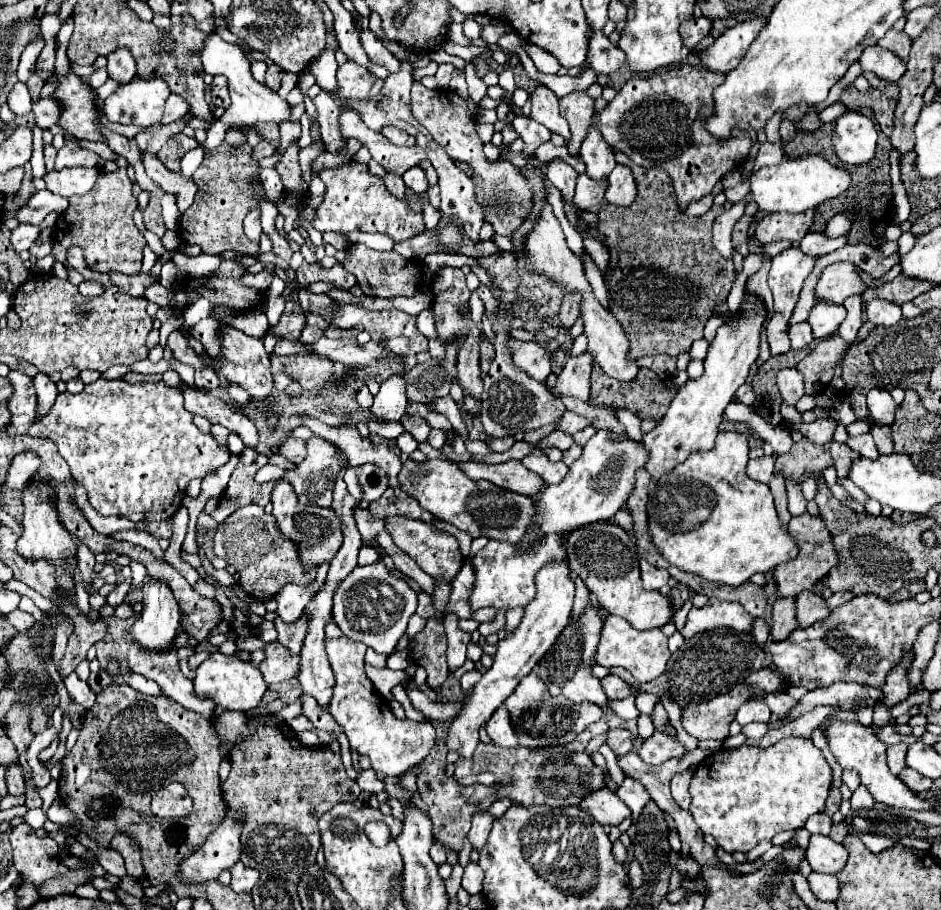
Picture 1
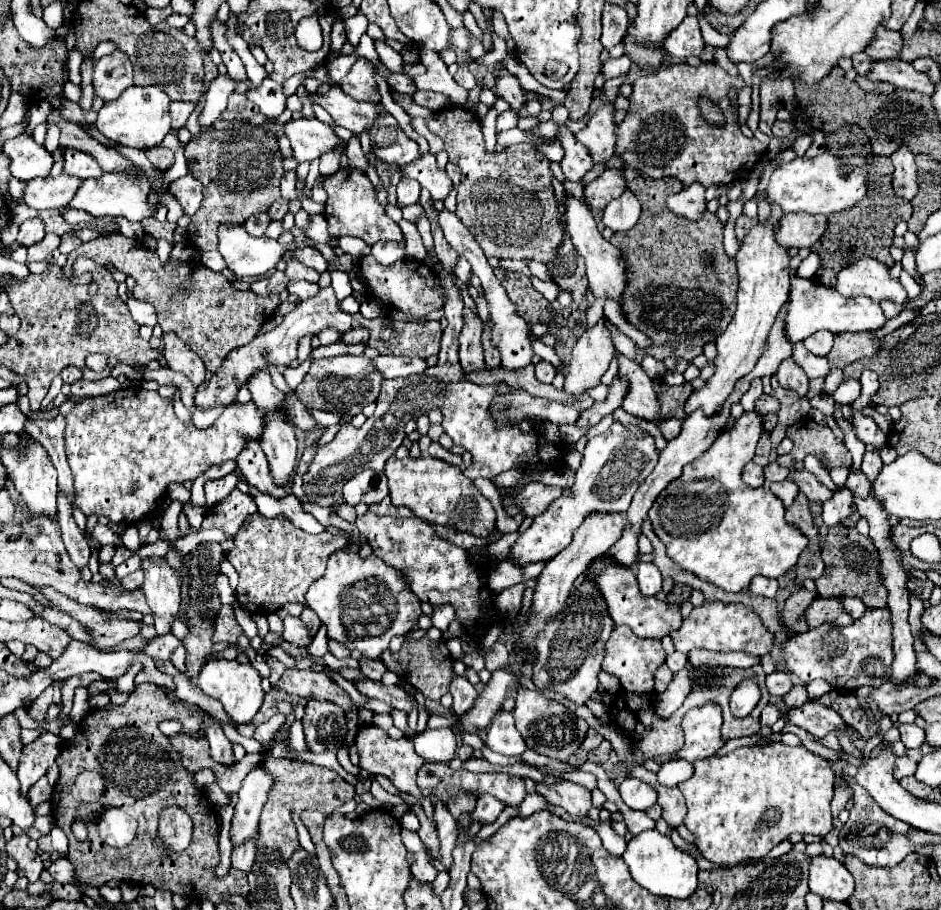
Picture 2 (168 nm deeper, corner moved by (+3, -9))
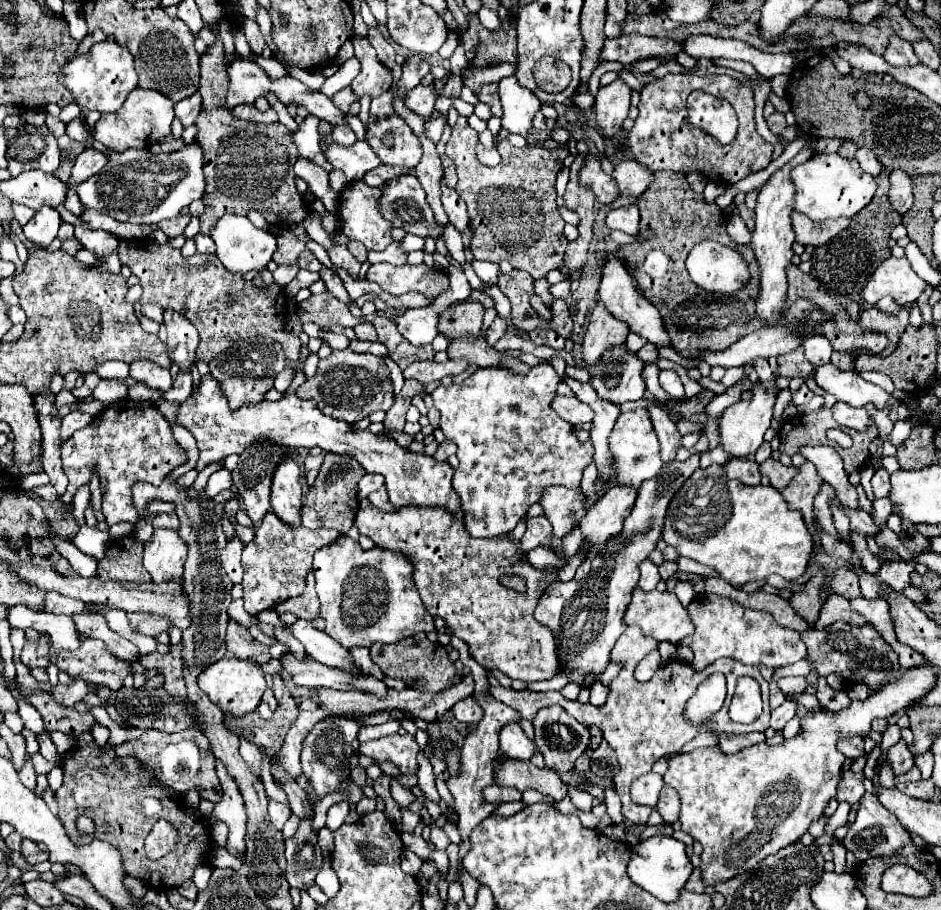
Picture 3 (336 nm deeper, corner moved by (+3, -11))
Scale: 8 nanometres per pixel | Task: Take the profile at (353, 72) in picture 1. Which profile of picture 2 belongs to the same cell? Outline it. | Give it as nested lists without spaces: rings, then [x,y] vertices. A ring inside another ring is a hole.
[[[359,57],[351,67],[351,71],[343,77],[341,89],[355,101],[373,101],[373,103],[381,101],[377,83],[373,79],[373,63],[363,57]]]

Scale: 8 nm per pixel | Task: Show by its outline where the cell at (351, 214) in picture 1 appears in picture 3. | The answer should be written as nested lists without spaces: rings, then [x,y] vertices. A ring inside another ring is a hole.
[[[365,181],[349,183],[341,193],[339,219],[349,241],[361,241],[369,251],[383,251],[391,239],[391,223],[385,221],[377,209],[379,189],[365,185]]]

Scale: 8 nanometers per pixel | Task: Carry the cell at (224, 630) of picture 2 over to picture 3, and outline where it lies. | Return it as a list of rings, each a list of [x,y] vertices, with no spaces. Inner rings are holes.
[[[233,619],[229,621],[229,627],[227,627],[227,651],[237,659],[253,659],[257,665],[269,663],[271,659],[269,647],[253,639],[251,633],[239,623],[235,623]]]

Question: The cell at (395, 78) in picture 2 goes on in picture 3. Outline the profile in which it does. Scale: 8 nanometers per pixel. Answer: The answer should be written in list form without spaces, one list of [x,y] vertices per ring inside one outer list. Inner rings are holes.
[[[417,85],[413,91],[409,91],[407,99],[405,99],[405,105],[417,113],[419,117],[423,117],[423,121],[429,121],[431,113],[435,111],[435,99],[437,99],[437,93],[431,85]]]

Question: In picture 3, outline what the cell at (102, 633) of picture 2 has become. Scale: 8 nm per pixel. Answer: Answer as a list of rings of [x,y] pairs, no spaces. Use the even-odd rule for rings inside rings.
[[[127,613],[131,629],[143,635],[151,635],[157,637],[159,633],[169,629],[169,621],[165,621],[163,617],[153,617],[151,613]]]

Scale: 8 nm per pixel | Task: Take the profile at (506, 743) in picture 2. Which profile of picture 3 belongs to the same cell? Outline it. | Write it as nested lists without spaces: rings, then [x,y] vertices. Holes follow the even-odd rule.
[[[509,723],[501,729],[501,751],[509,757],[515,757],[515,759],[521,759],[521,761],[529,761],[535,753],[537,753],[537,747],[535,743],[525,735],[525,731],[521,729],[519,723]]]

